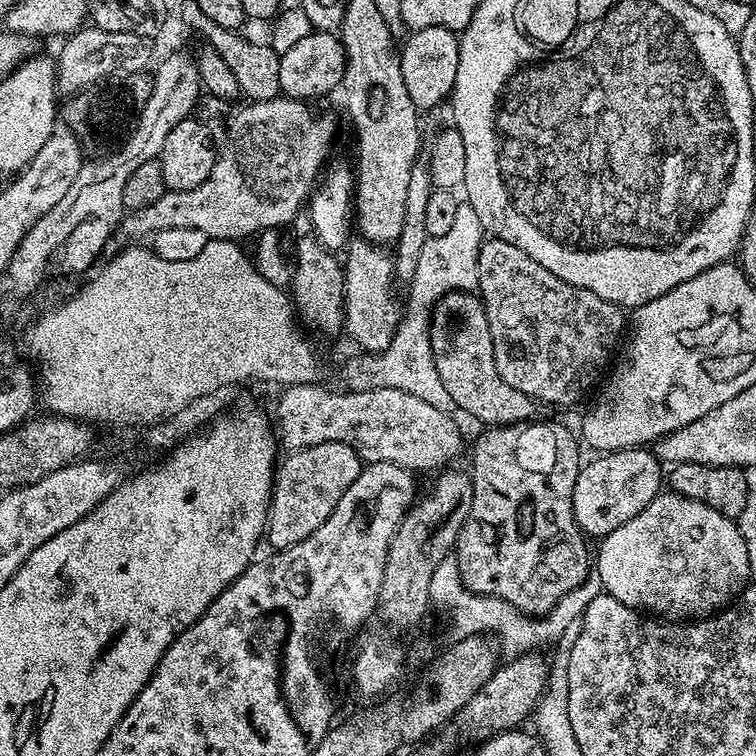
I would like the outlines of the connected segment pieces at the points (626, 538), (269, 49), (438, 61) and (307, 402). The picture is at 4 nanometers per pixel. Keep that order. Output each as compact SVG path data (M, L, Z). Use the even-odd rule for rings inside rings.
M671 490L661 491L642 514L630 518L626 526L618 526L618 530L603 537L599 544L600 549L594 552L594 571L602 578L604 592L626 606L665 622L695 622L711 618L729 607L750 580L746 542L737 521Z
M178 6L178 16L183 20L187 31L200 32L206 38L205 43L224 60L240 88L241 95L247 101L269 101L281 93L279 86L281 55L269 43L252 42L240 36L242 34L235 29L211 21L202 10L194 6Z
M440 25L415 29L403 41L399 49L402 82L410 94L410 102L414 102L417 110L436 108L451 97L454 78L458 78L459 49L459 35Z
M323 383L293 384L281 391L284 393L276 404L274 432L279 443L283 447L285 444L285 449L309 448L318 446L322 442L342 442L353 448L364 464L390 462L394 466L408 469L413 474L421 474L420 472L428 472L431 468L440 470L456 462L460 451L464 448L464 436L460 433L459 426L455 424L455 419L442 414L442 410L434 410L434 406L422 402L422 398L414 398L414 394L406 394L406 390L375 388L361 392L347 390L331 392L324 387Z

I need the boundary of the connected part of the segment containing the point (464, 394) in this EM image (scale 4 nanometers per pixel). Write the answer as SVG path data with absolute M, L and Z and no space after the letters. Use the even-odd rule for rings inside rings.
M451 292L433 305L430 350L434 350L434 366L438 366L438 378L442 378L457 409L484 424L480 426L526 424L535 417L532 415L538 411L536 401L522 394L522 390L514 390L514 386L510 386L510 382L498 374L490 322L479 295Z

